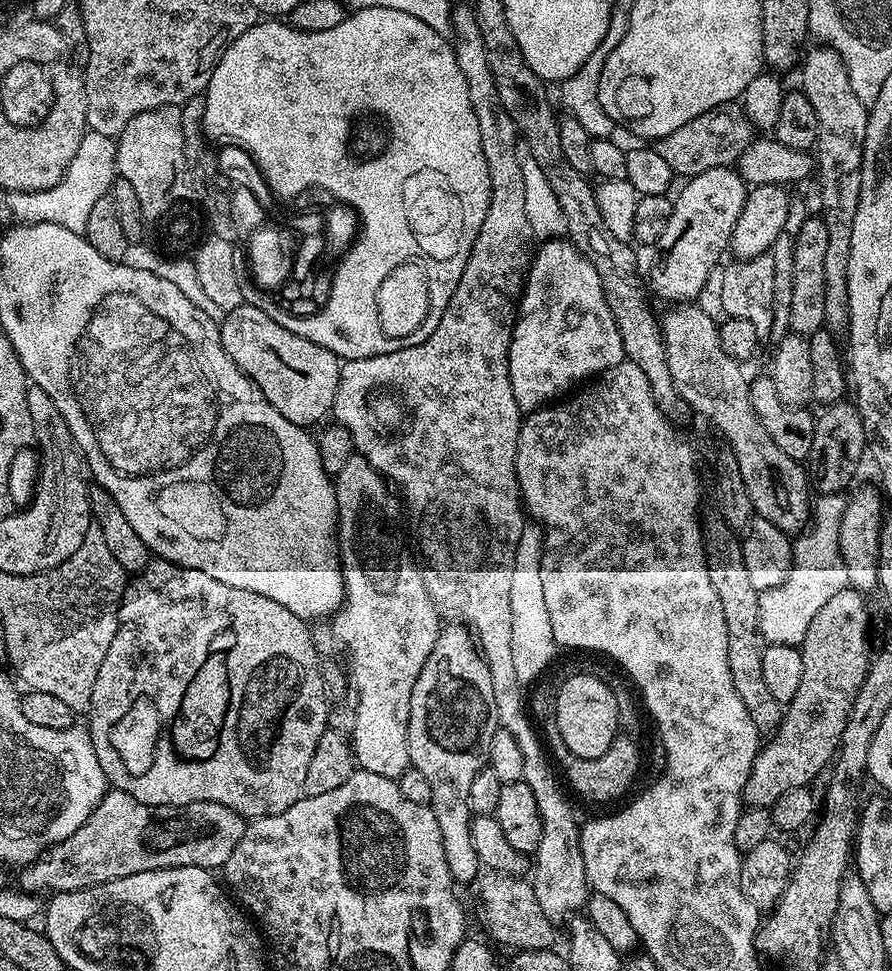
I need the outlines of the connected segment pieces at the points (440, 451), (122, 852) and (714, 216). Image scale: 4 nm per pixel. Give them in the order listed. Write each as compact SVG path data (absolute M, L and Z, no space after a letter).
M471 7L455 9L454 32L457 35L456 40L454 36L454 47L458 70L462 70L462 78L466 78L470 106L474 106L478 134L482 134L482 154L486 154L492 187L490 206L486 210L486 218L482 218L482 230L478 230L478 238L474 238L470 258L466 258L466 270L462 270L462 278L458 278L458 286L434 334L418 346L343 361L331 415L335 423L350 430L353 449L364 456L385 480L398 486L410 540L412 536L416 543L415 551L430 573L426 580L430 598L445 621L462 624L472 633L480 655L488 663L500 727L510 730L514 742L518 742L522 749L523 780L533 791L542 818L542 842L538 842L538 850L534 854L530 883L538 898L538 906L542 906L551 920L560 922L560 919L563 921L579 913L587 905L590 895L580 845L582 824L572 813L569 793L537 729L536 732L532 729L533 721L526 707L526 688L514 666L514 618L510 606L516 547L526 527L526 512L522 507L520 484L516 481L516 447L522 413L518 402L514 402L514 390L510 386L508 351L518 305L524 295L524 282L528 279L528 269L532 267L534 237L526 215L526 189L522 166L518 162L518 146L522 140L516 131L514 118L506 114L498 98L494 74L490 74L490 62L486 62L486 46L482 46L482 34L478 34L476 13Z
M108 790L90 818L70 838L53 844L23 869L22 888L29 894L55 894L159 868L198 866L220 870L234 854L234 846L242 842L245 827L245 817L214 802L154 806L138 802L138 798L125 792Z
M729 166L726 168L715 168L714 170L706 170L706 174L698 174L697 176L691 177L687 181L688 184L680 192L680 197L675 197L674 203L672 205L672 213L670 214L670 222L666 222L666 228L664 233L660 235L659 243L664 244L664 260L660 260L652 268L652 284L650 280L650 288L657 292L664 300L672 300L668 302L692 302L697 299L702 290L702 286L706 286L706 278L710 278L710 274L717 271L718 265L716 264L720 260L720 255L723 252L727 253L730 248L730 241L732 238L732 227L734 222L738 222L738 214L742 214L742 206L746 202L748 197L749 185L744 183L744 179L740 177L739 171L735 167Z

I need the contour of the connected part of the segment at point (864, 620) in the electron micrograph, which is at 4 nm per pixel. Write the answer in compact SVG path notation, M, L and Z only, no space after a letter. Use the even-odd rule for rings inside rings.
M849 586L843 588L818 614L814 614L814 622L810 622L810 630L806 630L806 638L798 646L802 654L802 686L798 686L794 698L786 706L784 720L779 728L771 733L772 740L763 745L754 758L754 766L750 770L750 778L744 787L744 802L749 809L771 809L782 794L795 788L809 787L812 779L820 771L827 769L840 751L842 730L846 730L846 722L850 718L850 710L854 706L854 698L858 698L858 690L868 673L870 651L868 652L868 600L863 592L857 592Z

